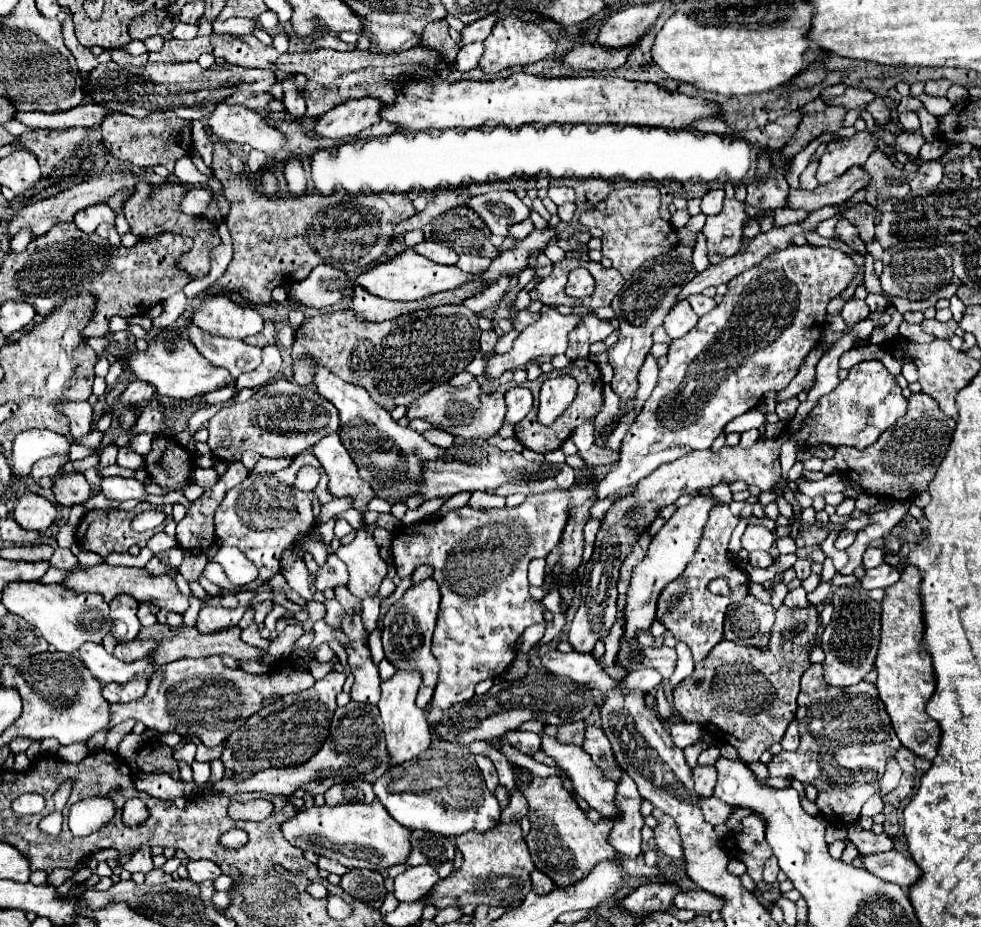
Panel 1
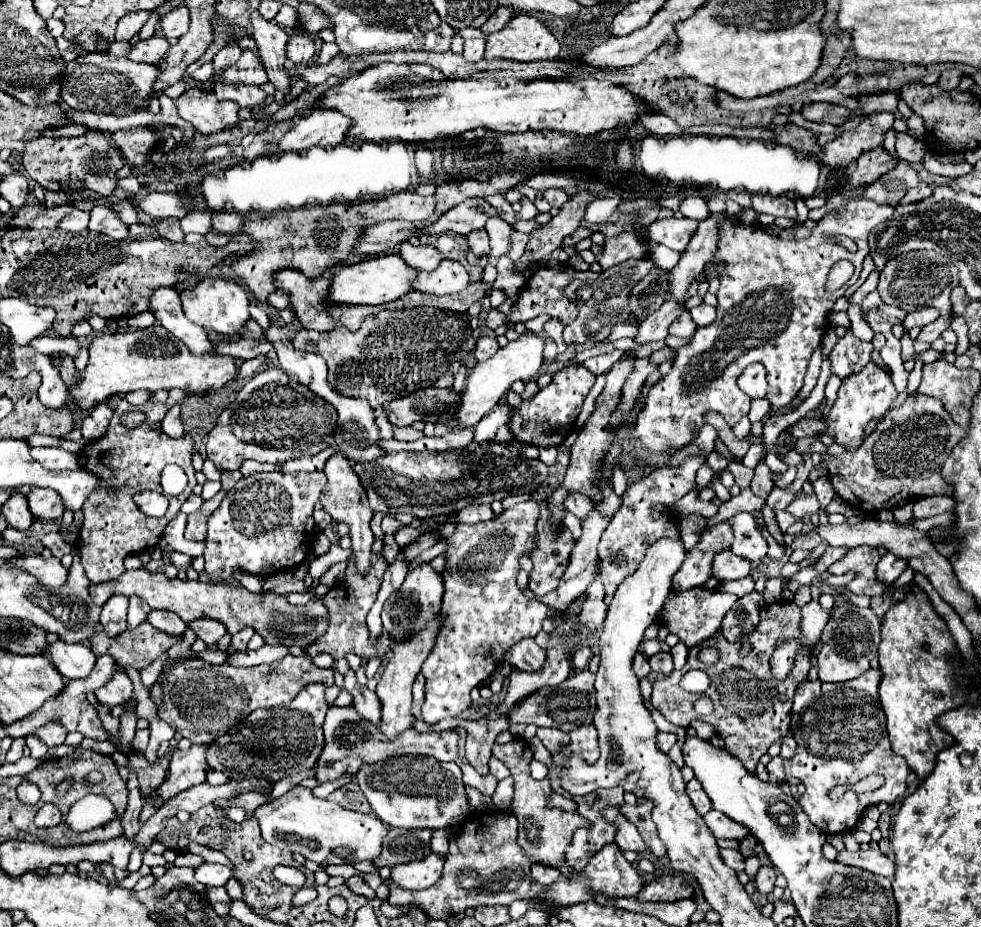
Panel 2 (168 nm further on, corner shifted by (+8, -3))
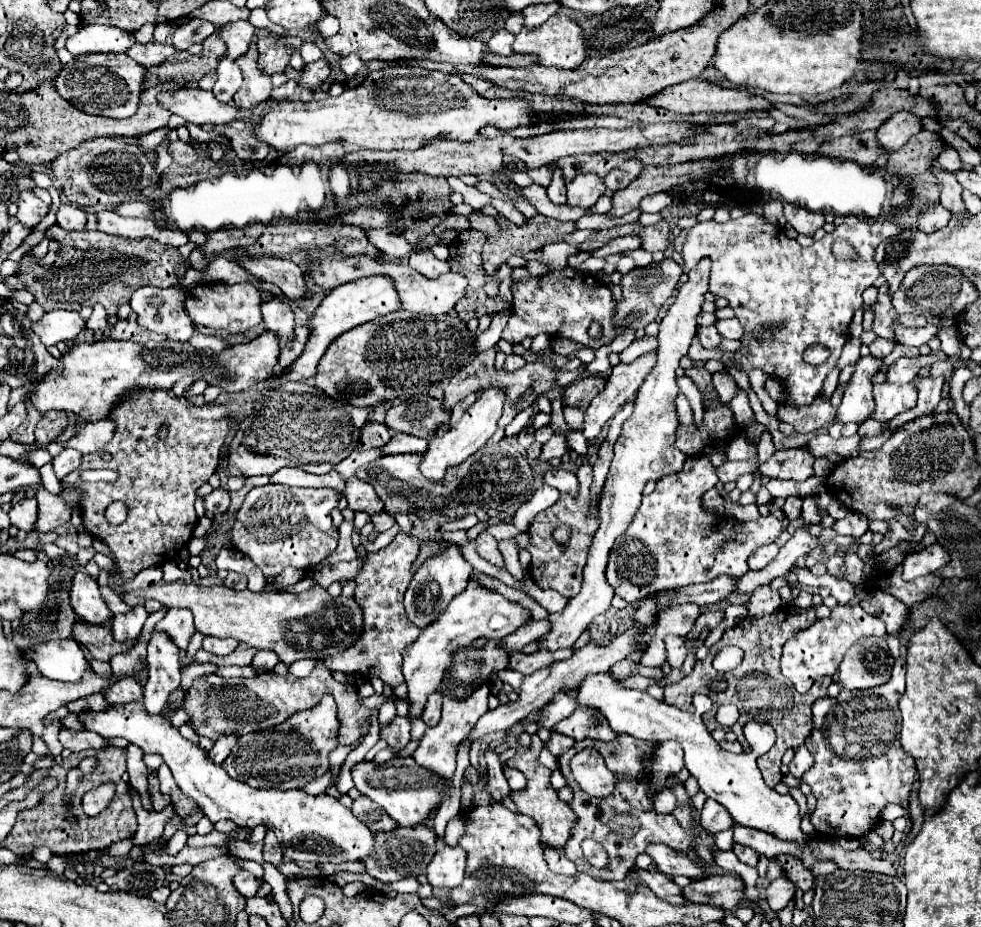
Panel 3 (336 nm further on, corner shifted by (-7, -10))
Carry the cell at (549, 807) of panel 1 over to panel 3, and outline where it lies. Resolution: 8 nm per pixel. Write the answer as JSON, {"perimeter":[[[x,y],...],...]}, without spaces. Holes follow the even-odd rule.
{"perimeter":[[[532,735],[532,745],[530,745],[530,749],[528,749],[524,755],[514,755],[514,757],[506,763],[508,767],[514,767],[514,769],[522,771],[522,773],[526,775],[526,781],[528,781],[524,789],[512,791],[510,797],[512,797],[512,801],[516,803],[516,807],[520,809],[520,813],[532,817],[532,819],[538,823],[538,827],[540,827],[540,831],[542,831],[542,843],[544,843],[544,845],[556,847],[556,849],[564,849],[566,841],[570,839],[570,829],[574,827],[576,817],[574,817],[572,809],[568,807],[568,803],[564,803],[564,801],[558,799],[558,793],[556,793],[556,789],[554,789],[552,783],[550,783],[552,771],[538,761],[538,755],[540,755],[542,749],[544,749],[544,741],[540,741],[538,735]]]}

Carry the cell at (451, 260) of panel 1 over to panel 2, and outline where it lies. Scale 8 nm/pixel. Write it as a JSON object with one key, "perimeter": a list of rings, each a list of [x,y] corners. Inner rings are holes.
{"perimeter":[[[403,242],[403,244],[401,244],[399,254],[401,254],[401,258],[403,258],[409,266],[413,266],[413,268],[417,268],[417,270],[425,270],[425,272],[431,272],[431,270],[437,268],[437,264],[441,264],[441,260],[443,260],[443,256],[441,256],[441,252],[439,252],[437,248],[433,248],[433,246],[423,246],[423,244],[413,246],[413,244],[409,244],[409,242]]]}

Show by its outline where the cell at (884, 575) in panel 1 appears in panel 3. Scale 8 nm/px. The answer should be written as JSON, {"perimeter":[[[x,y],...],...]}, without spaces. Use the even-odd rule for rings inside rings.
{"perimeter":[[[940,543],[928,545],[918,553],[912,553],[904,559],[904,573],[902,579],[904,581],[912,581],[920,575],[928,575],[938,571],[940,567],[944,567],[948,563],[948,553],[944,551],[944,547],[940,547]]]}

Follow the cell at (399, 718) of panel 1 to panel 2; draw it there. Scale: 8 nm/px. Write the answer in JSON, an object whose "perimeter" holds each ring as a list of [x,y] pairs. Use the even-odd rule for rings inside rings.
{"perimeter":[[[437,616],[415,638],[393,646],[393,656],[389,658],[389,662],[385,666],[385,672],[379,678],[379,684],[375,688],[375,694],[381,700],[381,726],[379,726],[379,730],[383,732],[383,736],[387,740],[397,738],[401,732],[409,730],[413,726],[413,722],[415,722],[415,716],[411,714],[411,686],[415,682],[415,676],[421,670],[423,660],[429,656],[429,652],[431,652],[431,648],[435,644],[435,636],[437,636],[439,628],[441,628],[441,620]]]}

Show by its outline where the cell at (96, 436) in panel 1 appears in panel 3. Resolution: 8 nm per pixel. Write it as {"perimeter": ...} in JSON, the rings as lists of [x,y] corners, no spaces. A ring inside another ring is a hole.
{"perimeter":[[[36,449],[36,451],[32,451],[32,453],[28,455],[26,461],[28,461],[30,465],[34,465],[34,467],[36,467],[36,465],[42,467],[42,465],[50,463],[50,459],[52,459],[52,457],[50,457],[50,453],[48,453],[46,449]]]}

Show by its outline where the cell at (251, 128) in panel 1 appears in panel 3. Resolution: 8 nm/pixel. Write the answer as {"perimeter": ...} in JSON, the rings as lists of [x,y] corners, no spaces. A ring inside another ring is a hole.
{"perimeter":[[[180,87],[172,91],[160,91],[158,93],[158,105],[172,115],[180,115],[190,123],[196,125],[228,125],[236,119],[238,109],[226,103],[216,101],[212,91],[204,89],[192,89],[192,87]]]}

